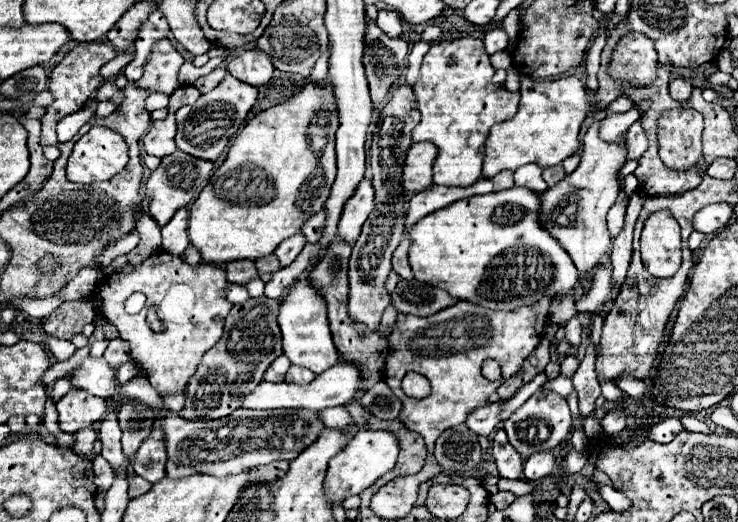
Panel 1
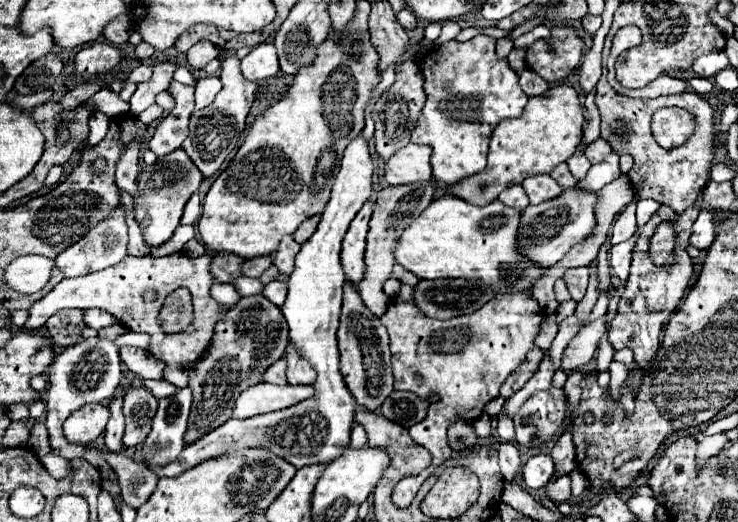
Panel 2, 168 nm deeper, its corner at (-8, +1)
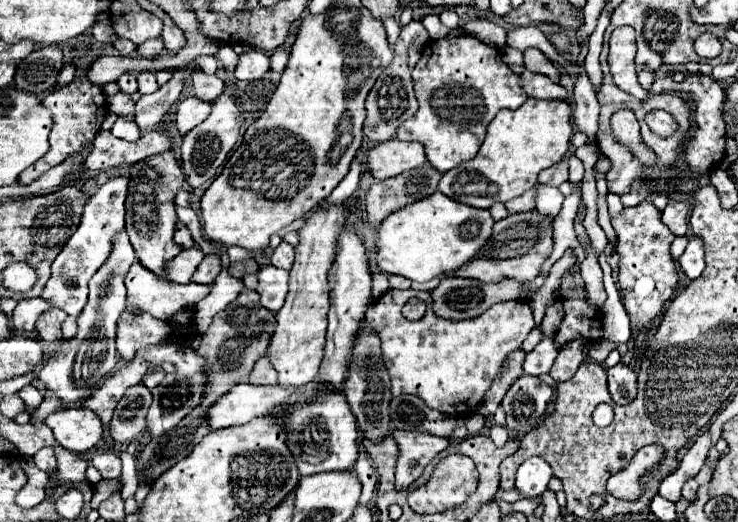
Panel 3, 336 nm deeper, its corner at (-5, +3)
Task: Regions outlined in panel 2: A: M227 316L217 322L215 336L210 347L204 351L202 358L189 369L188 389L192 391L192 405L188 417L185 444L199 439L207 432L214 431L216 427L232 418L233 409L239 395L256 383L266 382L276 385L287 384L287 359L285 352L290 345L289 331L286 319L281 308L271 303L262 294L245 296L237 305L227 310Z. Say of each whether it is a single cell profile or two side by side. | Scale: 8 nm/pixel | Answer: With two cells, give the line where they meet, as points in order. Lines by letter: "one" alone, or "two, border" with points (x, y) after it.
A: two, border (283, 357), (277, 359), (264, 371), (262, 374), (263, 381)

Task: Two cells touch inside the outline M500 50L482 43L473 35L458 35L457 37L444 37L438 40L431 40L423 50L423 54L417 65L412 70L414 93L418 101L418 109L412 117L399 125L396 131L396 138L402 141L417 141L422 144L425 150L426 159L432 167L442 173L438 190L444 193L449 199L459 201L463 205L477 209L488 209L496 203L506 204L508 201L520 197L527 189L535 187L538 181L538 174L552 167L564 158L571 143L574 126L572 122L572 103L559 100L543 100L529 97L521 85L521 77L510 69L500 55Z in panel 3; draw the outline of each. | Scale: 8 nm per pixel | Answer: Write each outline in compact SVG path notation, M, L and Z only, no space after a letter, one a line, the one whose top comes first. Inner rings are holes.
M458 35L431 40L423 50L417 65L412 70L414 93L418 109L412 117L399 125L396 138L402 141L417 141L425 150L426 159L440 173L446 173L476 157L484 142L488 124L504 108L510 110L522 106L529 96L521 85L521 77L510 69L500 55L500 50L482 43L473 35Z
M529 97L517 109L504 108L496 114L476 157L443 173L438 190L477 209L490 210L498 202L506 204L535 187L538 174L564 158L573 132L572 103Z

